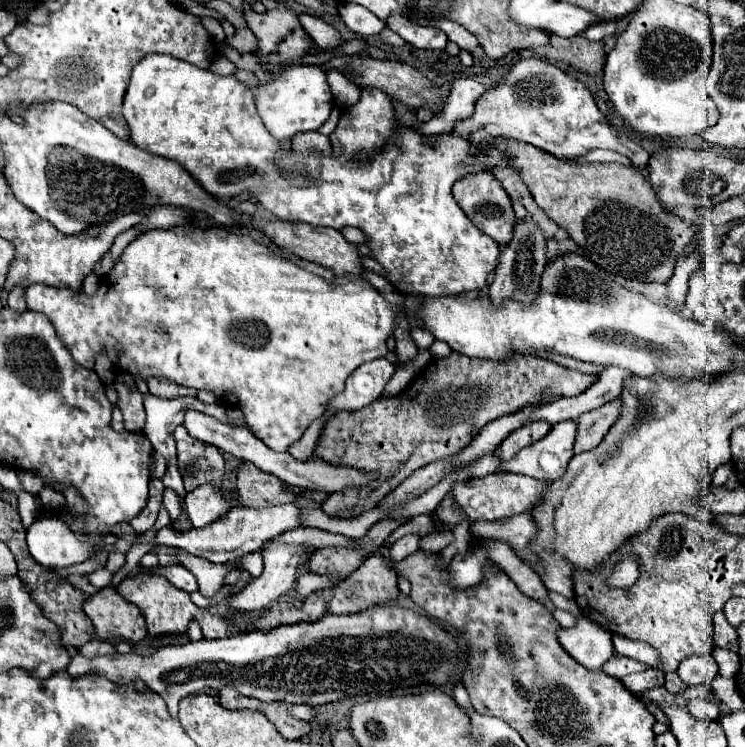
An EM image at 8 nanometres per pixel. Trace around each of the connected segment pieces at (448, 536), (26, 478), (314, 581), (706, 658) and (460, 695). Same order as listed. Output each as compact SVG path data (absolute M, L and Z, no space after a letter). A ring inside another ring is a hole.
M434 531L421 539L419 548L424 551L437 553L447 547L454 540L453 533L449 531Z
M19 471L19 481L21 481L21 487L31 495L37 495L43 489L43 481L37 475L31 475L27 471Z
M305 573L305 575L301 575L301 577L299 577L299 581L297 581L297 591L299 591L299 595L301 595L301 597L305 597L305 595L309 595L309 593L311 593L311 591L315 591L315 589L331 587L331 585L333 585L333 581L337 581L337 579L333 579L331 575Z
M693 655L679 665L677 673L687 685L705 685L717 675L717 663L711 655Z
M457 685L453 689L453 699L457 701L457 705L465 711L465 713L471 713L473 711L473 705L471 705L471 699L469 699L469 693L465 691L463 685Z

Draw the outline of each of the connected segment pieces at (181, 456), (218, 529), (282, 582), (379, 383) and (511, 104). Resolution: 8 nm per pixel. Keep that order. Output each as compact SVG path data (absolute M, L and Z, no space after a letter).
M177 427L173 433L177 441L177 467L183 477L185 489L193 491L205 483L221 485L225 475L225 461L215 445L193 439L185 427Z
M283 503L267 509L241 509L233 507L223 519L211 523L211 527L203 527L199 531L175 531L173 527L163 527L157 531L155 541L161 545L171 545L171 547L181 547L197 557L203 557L211 563L227 563L237 557L243 557L247 553L259 551L267 541L273 537L297 529L301 525L301 509L297 503Z
M269 543L263 549L263 559L265 559L265 569L261 573L261 577L255 579L255 583L245 585L243 591L239 591L237 595L233 595L233 599L229 601L229 609L231 611L265 611L273 601L279 599L279 595L283 595L285 591L289 591L295 585L295 573L299 567L301 559L307 559L309 553L307 551L299 551L299 545L295 543Z
M383 357L363 363L349 375L345 389L327 403L325 411L333 413L351 411L351 409L355 411L361 409L363 405L373 403L375 399L379 399L385 383L391 379L393 373L395 373L395 363Z
M523 59L505 75L505 79L505 85L479 97L475 113L465 121L457 121L453 129L455 133L467 135L469 131L475 131L481 141L489 135L517 139L531 143L559 159L575 159L593 149L611 149L629 157L637 169L647 165L647 151L633 141L625 143L617 129L611 127L607 117L599 111L589 89L581 81L565 75L559 67L541 59Z

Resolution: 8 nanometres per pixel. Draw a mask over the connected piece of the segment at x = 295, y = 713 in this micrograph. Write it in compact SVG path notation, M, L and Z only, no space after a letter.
M306 704L289 705L289 713L291 713L291 715L295 718L305 720L307 722L313 720L315 717L312 706Z

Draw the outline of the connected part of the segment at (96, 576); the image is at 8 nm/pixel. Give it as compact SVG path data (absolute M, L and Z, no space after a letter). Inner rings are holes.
M101 569L101 571L95 571L95 573L87 575L87 581L89 581L93 587L103 589L105 585L109 585L109 581L111 581L111 573L105 571L105 569Z

